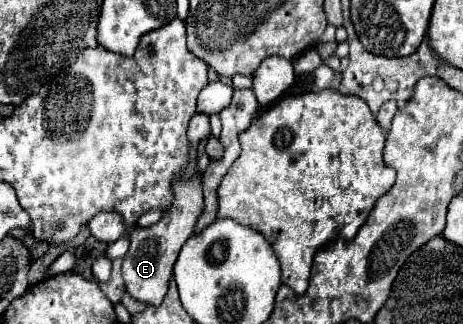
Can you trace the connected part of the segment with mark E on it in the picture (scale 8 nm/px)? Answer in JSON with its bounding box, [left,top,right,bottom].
[123,114,209,304]

